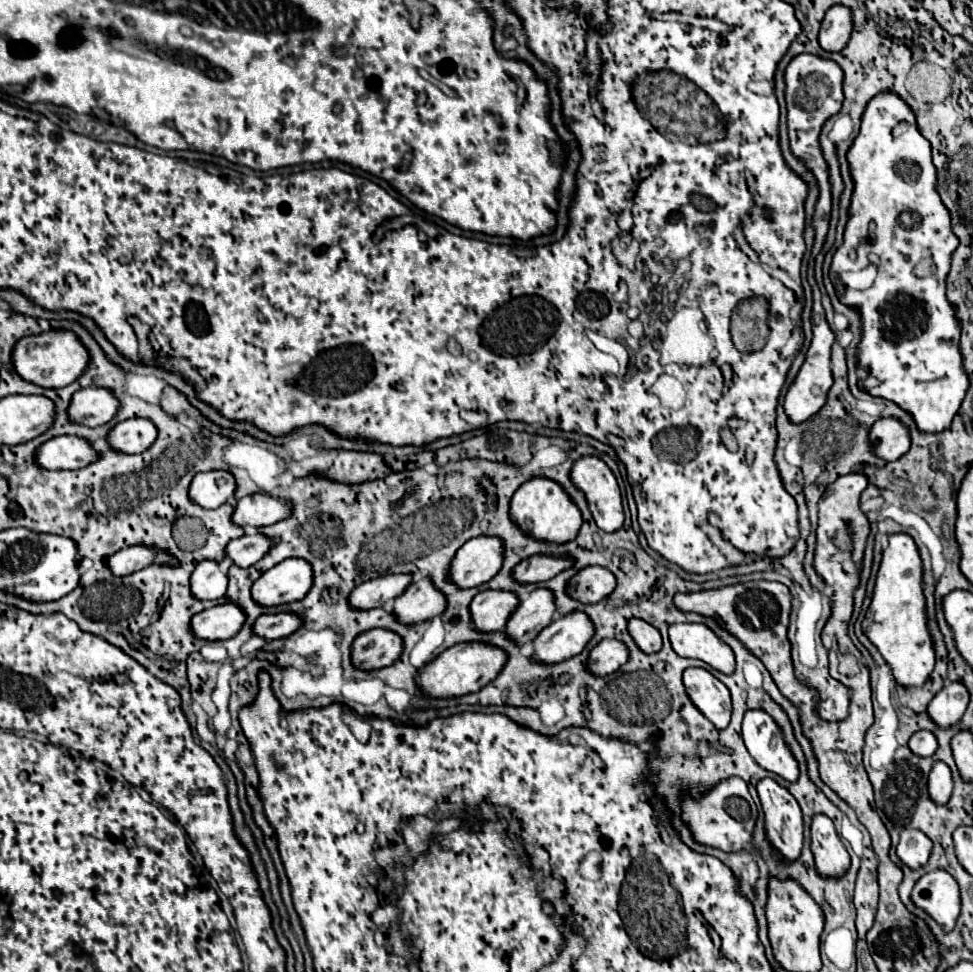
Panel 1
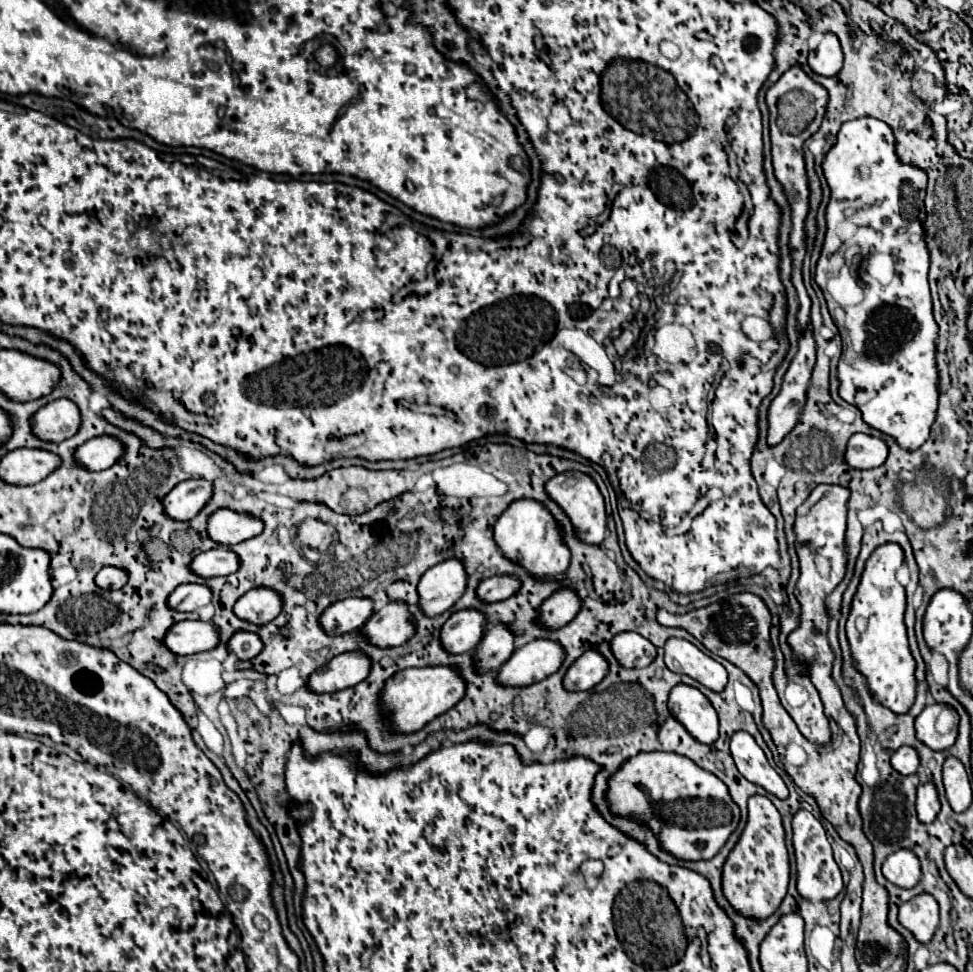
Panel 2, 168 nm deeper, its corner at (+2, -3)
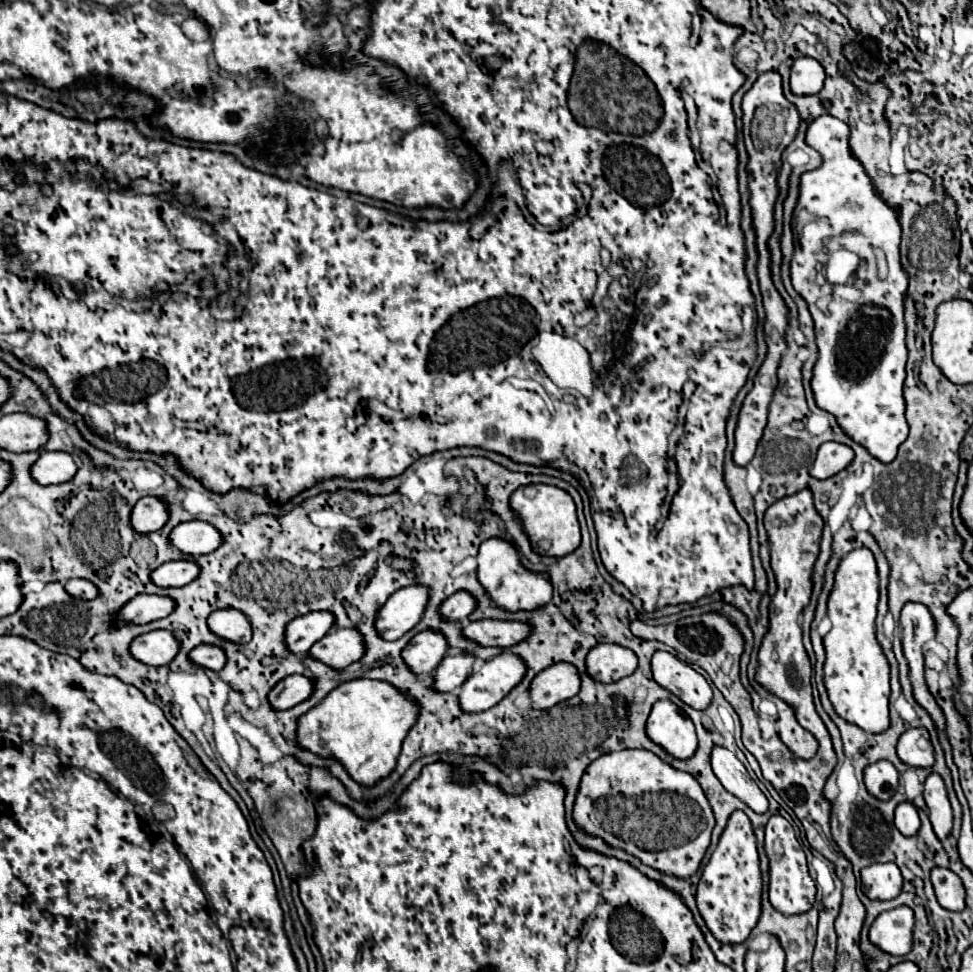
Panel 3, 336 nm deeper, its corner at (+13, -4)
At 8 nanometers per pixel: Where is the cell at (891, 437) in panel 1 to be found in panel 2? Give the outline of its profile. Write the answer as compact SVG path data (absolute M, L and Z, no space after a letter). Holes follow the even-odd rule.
M856 433L848 441L846 463L854 469L874 469L888 459L888 445L874 435Z

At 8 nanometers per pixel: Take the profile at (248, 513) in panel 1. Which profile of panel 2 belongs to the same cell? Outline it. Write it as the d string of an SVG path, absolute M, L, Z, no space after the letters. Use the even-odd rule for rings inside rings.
M218 509L208 519L208 535L222 545L236 545L252 539L264 531L264 521L250 513L238 513L232 509Z

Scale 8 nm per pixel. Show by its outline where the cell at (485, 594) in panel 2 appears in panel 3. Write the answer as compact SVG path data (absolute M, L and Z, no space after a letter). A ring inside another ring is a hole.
M463 590L455 592L439 606L439 614L445 620L453 620L453 622L465 620L473 610L475 610L475 598Z

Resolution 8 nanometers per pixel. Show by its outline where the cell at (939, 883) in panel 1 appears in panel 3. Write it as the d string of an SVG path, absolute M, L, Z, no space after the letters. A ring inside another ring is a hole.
M899 906L875 918L869 928L869 940L891 956L905 956L913 944L913 910Z

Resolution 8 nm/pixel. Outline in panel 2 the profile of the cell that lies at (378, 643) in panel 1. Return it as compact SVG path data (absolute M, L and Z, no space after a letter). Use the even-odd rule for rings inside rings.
M348 651L332 657L322 669L314 671L308 679L308 687L316 693L332 693L352 687L368 677L372 659L358 651Z

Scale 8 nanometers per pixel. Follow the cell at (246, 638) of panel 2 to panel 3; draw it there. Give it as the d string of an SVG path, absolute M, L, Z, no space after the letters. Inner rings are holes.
M195 646L189 652L189 660L199 666L199 668L207 668L207 670L221 670L225 666L225 652L217 646Z

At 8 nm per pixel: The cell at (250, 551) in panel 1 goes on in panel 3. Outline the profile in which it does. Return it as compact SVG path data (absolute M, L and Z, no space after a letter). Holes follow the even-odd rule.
M177 560L161 564L151 574L151 582L159 588L181 588L199 576L199 566L195 562Z

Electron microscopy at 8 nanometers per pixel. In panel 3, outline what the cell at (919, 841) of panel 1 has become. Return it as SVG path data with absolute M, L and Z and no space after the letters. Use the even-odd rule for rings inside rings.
M893 862L871 864L861 870L861 890L871 900L891 900L899 896L903 876Z

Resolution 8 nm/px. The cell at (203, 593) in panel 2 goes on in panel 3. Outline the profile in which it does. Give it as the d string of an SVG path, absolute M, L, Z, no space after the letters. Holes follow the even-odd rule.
M139 594L137 598L131 598L117 610L113 626L125 626L125 624L149 624L153 620L165 618L173 612L175 602L167 596L149 596L149 594Z

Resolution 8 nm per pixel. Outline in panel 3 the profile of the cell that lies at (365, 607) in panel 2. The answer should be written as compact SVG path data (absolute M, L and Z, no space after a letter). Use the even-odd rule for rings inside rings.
M309 612L305 616L297 616L285 628L285 646L289 646L293 654L307 654L307 650L321 640L331 626L333 616L329 612Z

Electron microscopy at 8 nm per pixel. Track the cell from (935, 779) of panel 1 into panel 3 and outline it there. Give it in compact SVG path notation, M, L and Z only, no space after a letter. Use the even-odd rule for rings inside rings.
M903 802L895 810L895 826L903 836L915 836L919 830L919 814L917 808L909 802Z

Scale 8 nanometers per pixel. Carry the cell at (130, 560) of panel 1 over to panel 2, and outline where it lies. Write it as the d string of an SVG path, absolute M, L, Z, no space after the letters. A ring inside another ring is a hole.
M112 565L102 567L100 573L96 575L96 585L100 585L102 589L120 589L128 583L128 573L124 573L124 569L116 569Z

